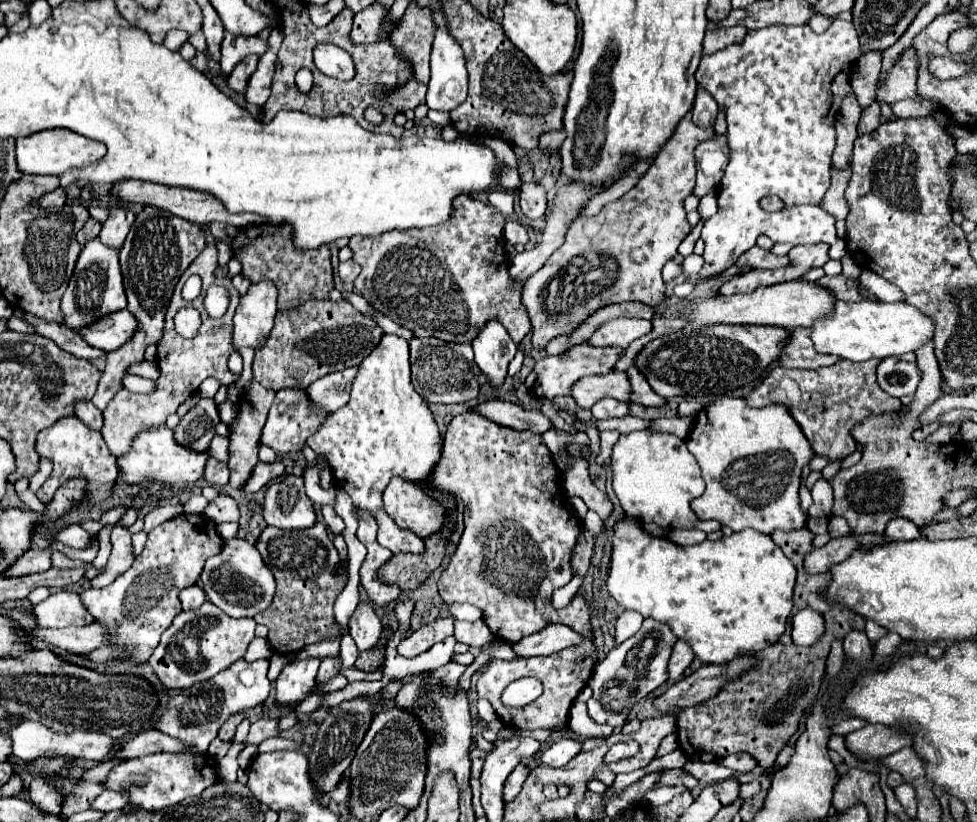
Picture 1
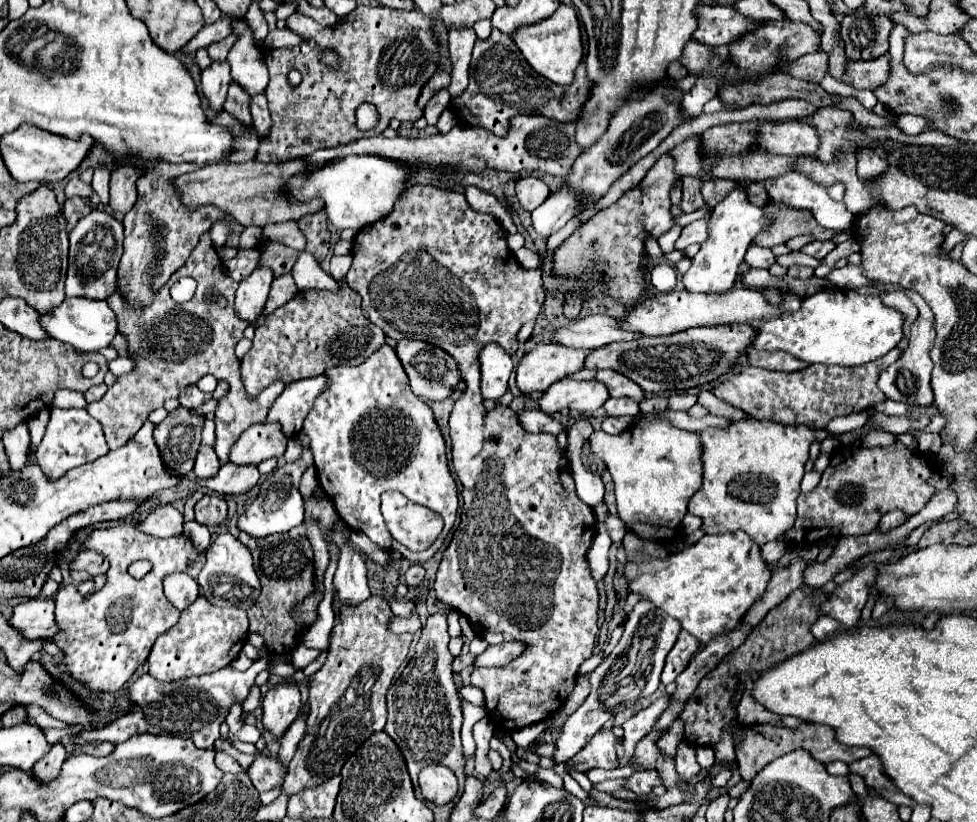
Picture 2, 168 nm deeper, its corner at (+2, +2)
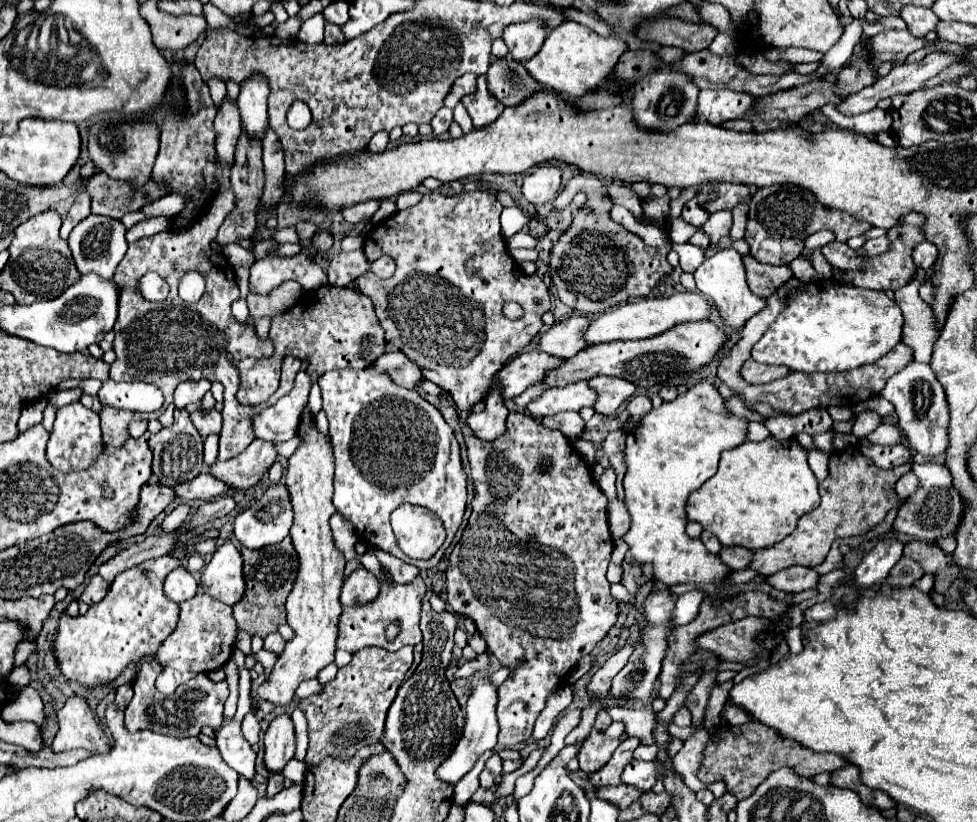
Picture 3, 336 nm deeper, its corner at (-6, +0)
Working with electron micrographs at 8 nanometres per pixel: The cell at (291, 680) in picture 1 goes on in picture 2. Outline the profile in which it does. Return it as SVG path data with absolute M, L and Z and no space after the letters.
M278 683L274 685L262 703L264 715L262 723L266 729L270 729L276 737L282 737L284 731L290 727L290 723L298 717L302 709L302 695L300 687L296 683Z

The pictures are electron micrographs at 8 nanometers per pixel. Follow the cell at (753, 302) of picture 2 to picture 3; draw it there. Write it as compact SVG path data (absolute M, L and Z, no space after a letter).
M674 293L672 297L656 297L656 299L640 299L634 303L626 303L622 307L616 307L600 317L594 317L584 331L584 341L588 345L606 343L606 341L632 341L632 339L648 339L654 335L660 335L674 325L680 325L684 321L704 321L710 315L710 305L702 295L696 293Z

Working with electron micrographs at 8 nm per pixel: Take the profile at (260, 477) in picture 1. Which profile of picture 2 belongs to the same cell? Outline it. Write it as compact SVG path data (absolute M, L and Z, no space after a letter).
M222 465L216 477L198 483L220 495L242 495L248 493L258 479L260 471L256 465Z

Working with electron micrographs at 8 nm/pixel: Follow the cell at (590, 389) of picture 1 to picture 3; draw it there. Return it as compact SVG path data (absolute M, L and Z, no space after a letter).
M586 381L572 383L568 387L556 387L544 391L540 397L526 405L526 411L538 419L562 411L578 411L582 407L594 407L596 391Z

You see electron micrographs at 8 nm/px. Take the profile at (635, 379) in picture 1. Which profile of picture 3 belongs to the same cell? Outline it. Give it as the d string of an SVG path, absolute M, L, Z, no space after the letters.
M606 375L590 379L588 385L592 389L596 389L596 393L598 393L594 411L604 413L604 415L616 413L616 409L624 403L624 399L632 397L632 393L636 389L632 383L628 383L620 377L606 377Z

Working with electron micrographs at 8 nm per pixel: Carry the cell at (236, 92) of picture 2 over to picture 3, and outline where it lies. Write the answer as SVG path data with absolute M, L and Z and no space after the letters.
M240 137L238 145L236 145L236 161L232 167L232 191L236 195L236 207L232 213L228 213L228 219L224 219L216 241L222 243L232 243L236 239L250 239L256 227L256 209L260 205L260 197L262 197L262 187L264 187L264 171L262 171L262 147L258 139L248 139L248 137Z

